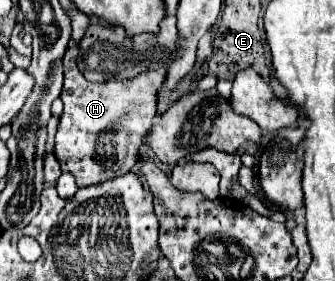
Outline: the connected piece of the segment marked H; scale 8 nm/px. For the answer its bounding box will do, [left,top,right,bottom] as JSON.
[54,40,166,188]

